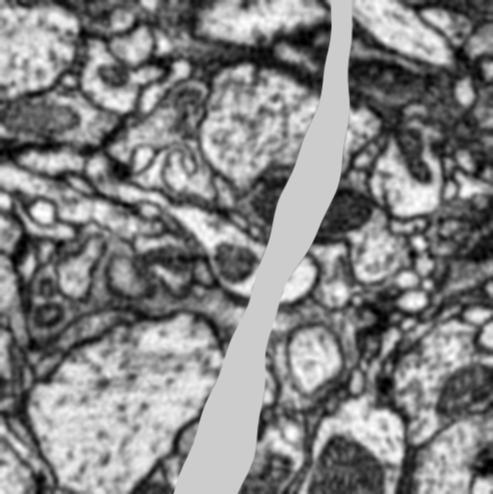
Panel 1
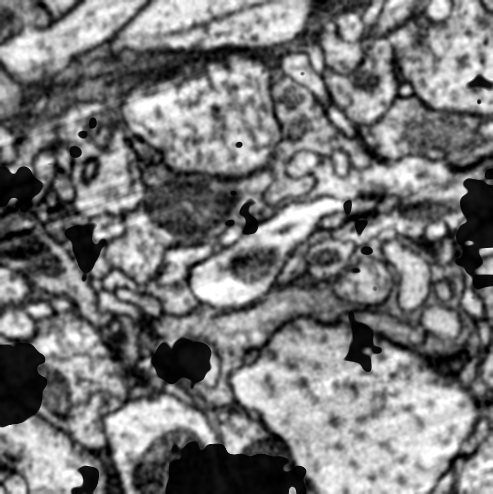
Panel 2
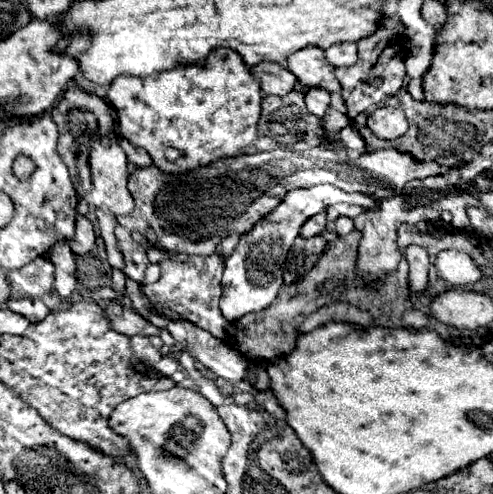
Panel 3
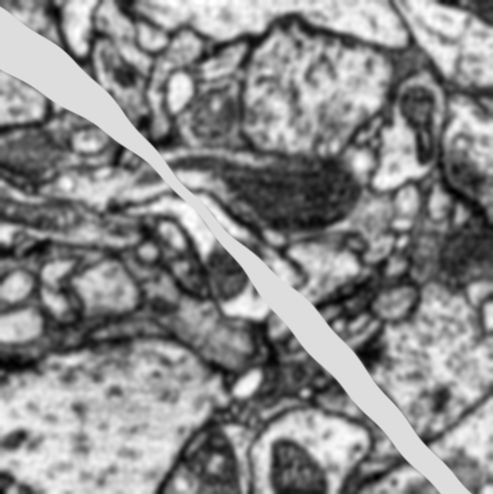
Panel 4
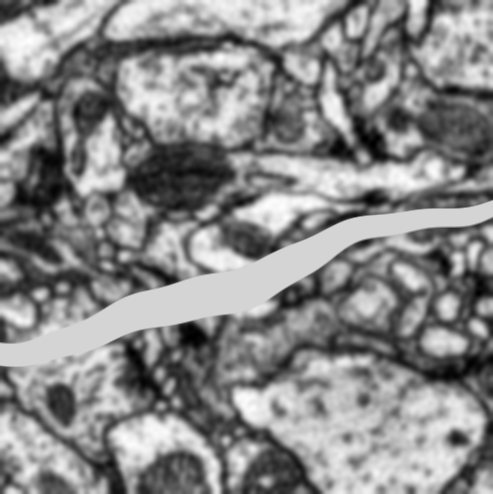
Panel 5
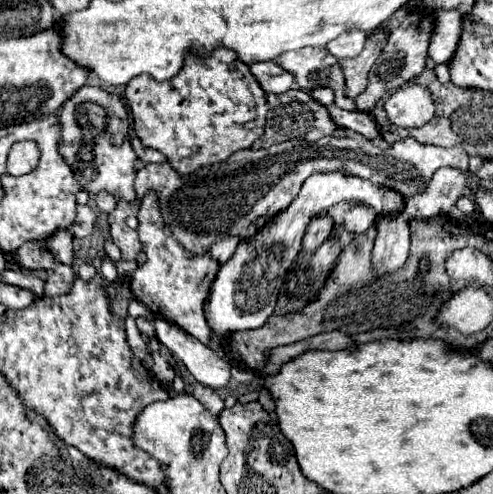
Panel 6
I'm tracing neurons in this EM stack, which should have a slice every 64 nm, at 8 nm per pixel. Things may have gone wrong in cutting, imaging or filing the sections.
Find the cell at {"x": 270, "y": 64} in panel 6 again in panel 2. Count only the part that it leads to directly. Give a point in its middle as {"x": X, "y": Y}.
{"x": 296, "y": 66}

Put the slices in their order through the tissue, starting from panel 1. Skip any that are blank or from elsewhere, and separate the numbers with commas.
1, 2, 5, 4, 3, 6

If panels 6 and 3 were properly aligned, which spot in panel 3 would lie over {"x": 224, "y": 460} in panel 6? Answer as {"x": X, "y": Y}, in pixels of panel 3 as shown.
{"x": 221, "y": 450}

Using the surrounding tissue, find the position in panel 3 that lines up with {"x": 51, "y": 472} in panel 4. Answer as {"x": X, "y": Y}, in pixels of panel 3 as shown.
{"x": 433, "y": 447}

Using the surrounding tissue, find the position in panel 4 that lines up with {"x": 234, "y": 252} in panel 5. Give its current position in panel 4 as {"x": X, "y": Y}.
{"x": 244, "y": 292}

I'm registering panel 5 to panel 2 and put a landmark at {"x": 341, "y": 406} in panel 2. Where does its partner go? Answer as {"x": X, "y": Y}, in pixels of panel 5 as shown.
{"x": 346, "y": 419}

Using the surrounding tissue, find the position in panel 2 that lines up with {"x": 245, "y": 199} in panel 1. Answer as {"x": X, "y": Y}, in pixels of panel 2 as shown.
{"x": 229, "y": 206}

